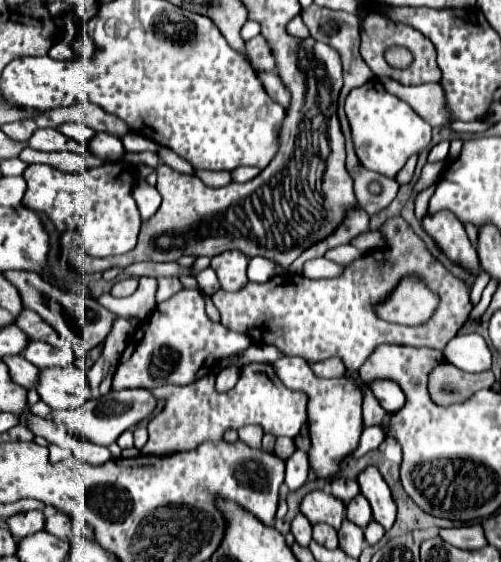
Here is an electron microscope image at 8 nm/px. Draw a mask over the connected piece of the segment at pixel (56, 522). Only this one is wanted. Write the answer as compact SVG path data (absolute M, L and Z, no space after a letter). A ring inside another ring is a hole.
M49 509L45 513L45 531L49 531L51 535L55 535L59 539L69 539L71 529L73 529L73 521L65 513L55 511L55 509ZM51 513L55 513L55 515L51 515Z

